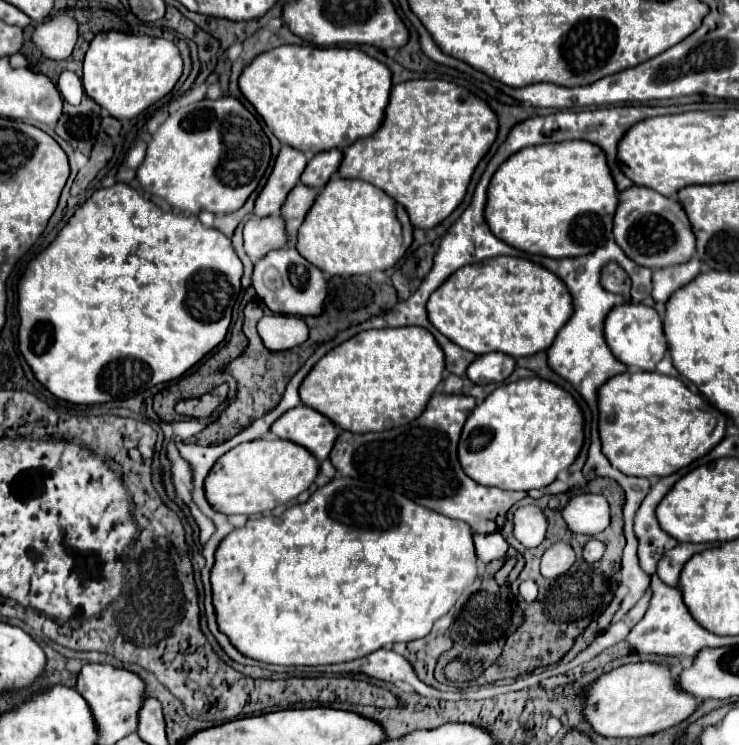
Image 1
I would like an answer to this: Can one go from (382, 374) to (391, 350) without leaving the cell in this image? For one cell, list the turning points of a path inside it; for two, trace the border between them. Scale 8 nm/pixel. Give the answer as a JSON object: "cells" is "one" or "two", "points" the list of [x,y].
{"cells":"one","points":[[385,362]]}

